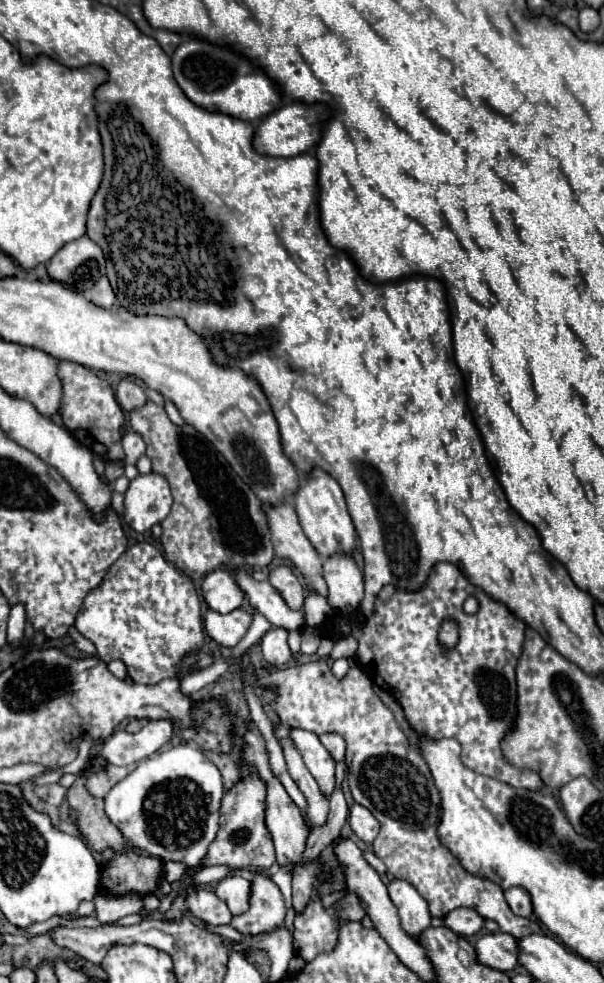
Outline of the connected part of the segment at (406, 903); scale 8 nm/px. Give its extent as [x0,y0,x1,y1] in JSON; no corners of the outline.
[389,879,431,939]

